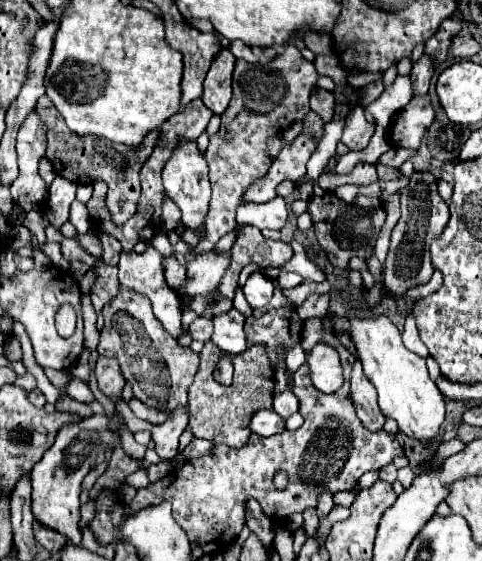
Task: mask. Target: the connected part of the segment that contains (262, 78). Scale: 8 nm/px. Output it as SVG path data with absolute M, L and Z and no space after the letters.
M290 43L284 53L272 59L268 65L248 67L242 59L236 59L232 75L232 99L222 113L222 125L216 135L210 137L210 145L204 153L208 163L208 177L212 185L212 199L206 223L206 239L196 245L194 253L212 251L218 239L236 227L234 215L240 205L240 195L252 179L260 179L270 167L266 157L266 139L282 133L292 123L304 119L310 113L308 99L318 79L314 63L302 59L300 51Z

